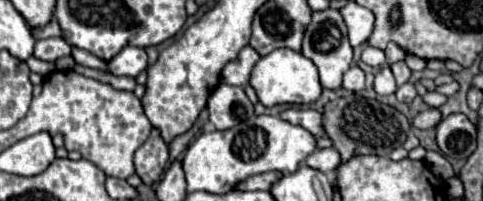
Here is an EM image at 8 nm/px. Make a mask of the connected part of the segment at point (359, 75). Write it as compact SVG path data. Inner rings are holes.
M351 66L343 76L343 88L357 92L365 88L365 72L359 66Z

